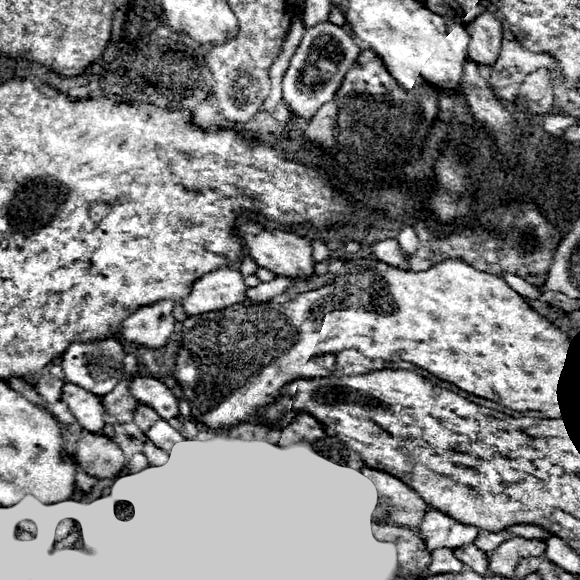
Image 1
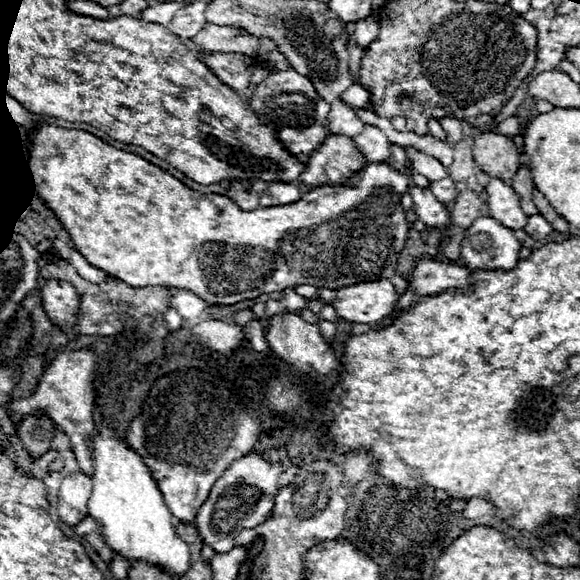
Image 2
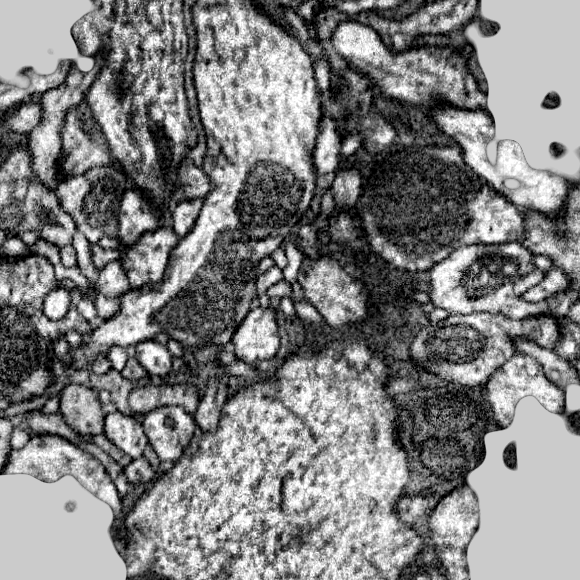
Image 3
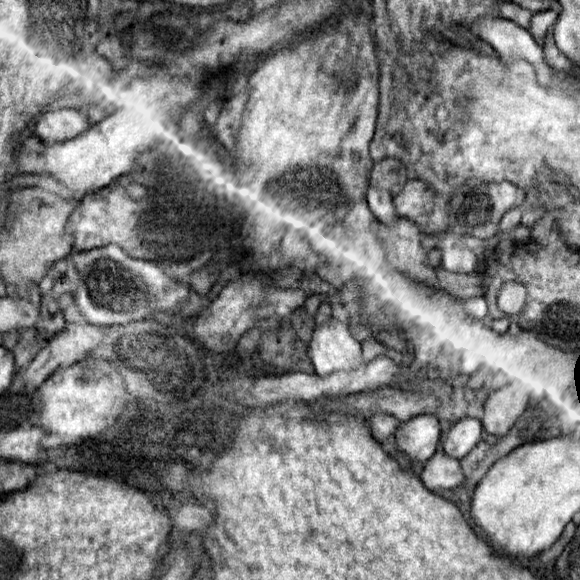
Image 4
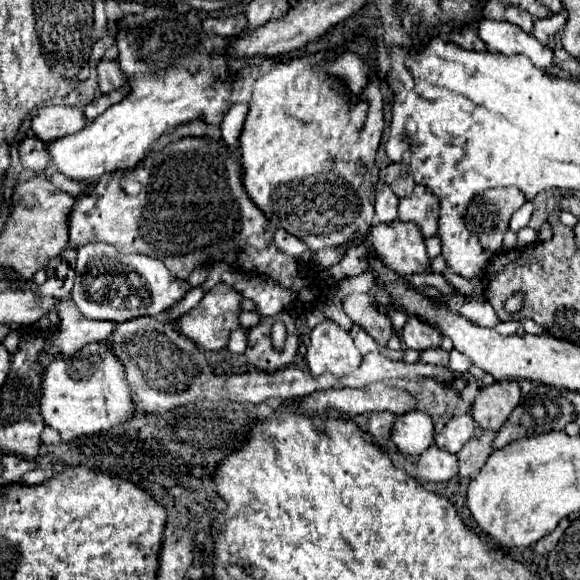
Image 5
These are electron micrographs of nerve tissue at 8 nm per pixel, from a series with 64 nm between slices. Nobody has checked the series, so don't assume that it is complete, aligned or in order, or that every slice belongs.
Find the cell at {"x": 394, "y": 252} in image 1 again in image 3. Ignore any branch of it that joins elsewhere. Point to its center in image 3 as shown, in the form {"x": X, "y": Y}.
{"x": 327, "y": 147}

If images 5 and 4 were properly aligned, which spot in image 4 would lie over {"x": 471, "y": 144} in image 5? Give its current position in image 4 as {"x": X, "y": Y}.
{"x": 464, "y": 139}

